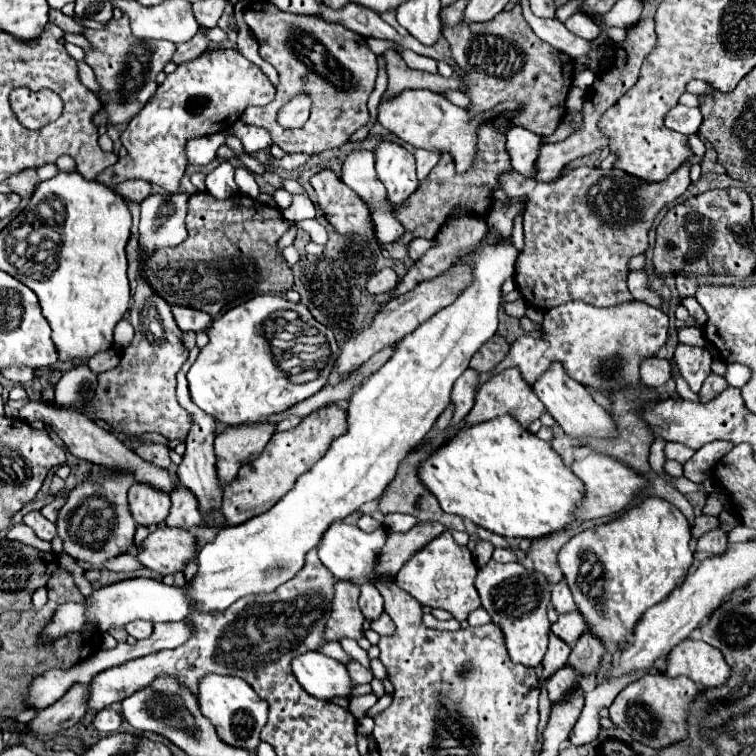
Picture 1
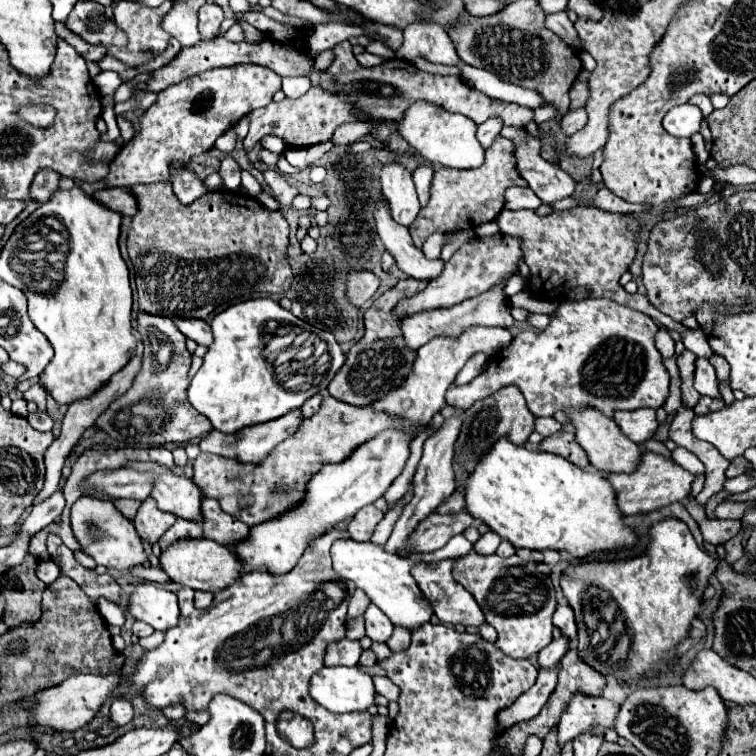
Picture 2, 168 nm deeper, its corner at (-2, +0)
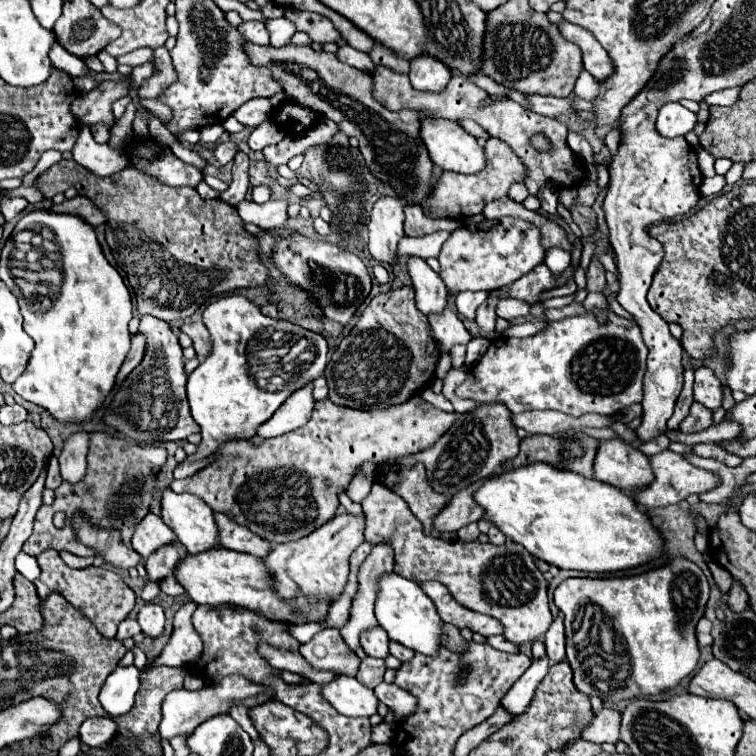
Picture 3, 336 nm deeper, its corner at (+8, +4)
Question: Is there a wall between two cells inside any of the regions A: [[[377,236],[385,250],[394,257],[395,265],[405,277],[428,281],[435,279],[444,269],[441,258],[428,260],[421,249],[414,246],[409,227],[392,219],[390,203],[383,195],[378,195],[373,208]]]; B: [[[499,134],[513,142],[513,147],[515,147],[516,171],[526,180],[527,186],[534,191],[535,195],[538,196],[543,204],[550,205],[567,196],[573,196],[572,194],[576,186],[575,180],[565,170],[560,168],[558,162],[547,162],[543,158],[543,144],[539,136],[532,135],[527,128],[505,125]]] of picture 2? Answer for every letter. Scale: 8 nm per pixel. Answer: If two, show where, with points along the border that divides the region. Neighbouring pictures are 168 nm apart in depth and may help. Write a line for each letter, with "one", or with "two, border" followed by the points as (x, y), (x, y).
A: one
B: one

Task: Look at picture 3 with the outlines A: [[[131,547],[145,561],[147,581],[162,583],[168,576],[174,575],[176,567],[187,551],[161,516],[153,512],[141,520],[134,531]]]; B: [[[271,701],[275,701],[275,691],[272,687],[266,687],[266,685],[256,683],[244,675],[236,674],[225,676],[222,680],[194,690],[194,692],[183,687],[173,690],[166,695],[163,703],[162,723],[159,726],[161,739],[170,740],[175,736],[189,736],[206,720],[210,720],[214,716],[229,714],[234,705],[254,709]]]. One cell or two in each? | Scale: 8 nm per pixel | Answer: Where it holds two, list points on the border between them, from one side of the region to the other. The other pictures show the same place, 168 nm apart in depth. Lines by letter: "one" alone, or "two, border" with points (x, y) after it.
A: two, border (177, 541), (154, 551), (146, 561)
B: one

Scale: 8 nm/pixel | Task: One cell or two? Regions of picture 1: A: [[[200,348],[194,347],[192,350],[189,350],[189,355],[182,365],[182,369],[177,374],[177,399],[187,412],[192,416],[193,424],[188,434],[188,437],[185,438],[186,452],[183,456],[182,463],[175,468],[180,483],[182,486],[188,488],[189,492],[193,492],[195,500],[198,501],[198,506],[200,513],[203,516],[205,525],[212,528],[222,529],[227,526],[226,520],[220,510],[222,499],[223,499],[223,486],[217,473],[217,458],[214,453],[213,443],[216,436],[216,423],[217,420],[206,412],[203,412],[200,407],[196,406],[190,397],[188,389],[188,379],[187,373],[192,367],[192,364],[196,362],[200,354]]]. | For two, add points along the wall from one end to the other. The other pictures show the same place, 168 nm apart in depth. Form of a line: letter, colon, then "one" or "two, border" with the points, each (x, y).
A: one

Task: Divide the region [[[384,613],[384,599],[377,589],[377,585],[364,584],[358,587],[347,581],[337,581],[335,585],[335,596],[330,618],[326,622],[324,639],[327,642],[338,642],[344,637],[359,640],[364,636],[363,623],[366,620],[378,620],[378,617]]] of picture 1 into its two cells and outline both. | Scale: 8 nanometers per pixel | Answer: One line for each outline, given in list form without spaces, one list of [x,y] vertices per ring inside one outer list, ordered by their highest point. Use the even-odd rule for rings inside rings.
[[[347,581],[336,582],[331,616],[326,622],[325,633],[323,633],[323,637],[327,642],[338,642],[344,637],[352,638],[357,641],[364,636],[362,625],[365,619],[358,606],[359,596],[360,587]]]
[[[364,584],[360,587],[358,606],[364,619],[370,620],[370,622],[378,620],[378,617],[384,613],[384,599],[377,589],[377,585]]]

